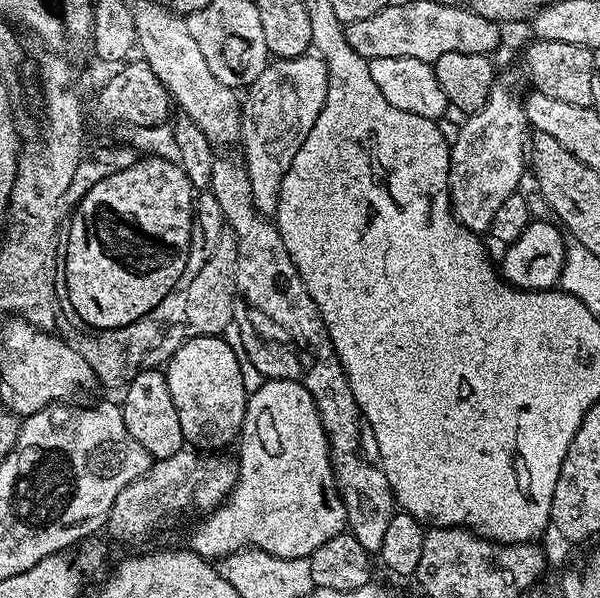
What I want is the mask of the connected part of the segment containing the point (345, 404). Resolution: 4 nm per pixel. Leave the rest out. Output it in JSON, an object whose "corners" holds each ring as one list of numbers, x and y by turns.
{"corners":[[224,154,217,155,214,162,214,174,212,175,211,189,214,198,218,198,218,206,222,206,222,214,224,215,224,222,227,227,231,228,236,236,238,242,238,274,236,275,236,294,241,301,244,300,253,308,254,311,260,312,260,328,241,327,241,346,243,348,243,355,246,360,253,364,255,369,260,370,261,374,270,380,289,380,290,382,298,382,298,386,304,386,310,398,314,398,314,406,320,415,322,426,328,435,328,450,332,453,332,469,336,475,336,485,340,488,340,497,344,503,346,510,346,518,348,523,346,525,347,531,351,532,354,538,358,538,358,542,362,542,364,549,369,554,379,554,382,550,382,541,385,540,385,531,389,528,389,523,393,515,398,511,396,499,392,497,390,486,386,482,386,474,375,463,372,464,366,457,360,456,360,428,362,432,362,417,360,414,360,407,358,402,354,402,354,390,350,390,350,382,346,378,346,374,342,370,342,362,338,358,338,354,334,350,334,342,330,342,330,334,326,330,326,326,322,322,322,314,318,314,318,306,314,306,314,298,310,298,310,290,306,290,306,282,302,282,302,278,298,274,298,270,294,266,294,262,290,258,290,254,286,250,286,242,282,242,280,231,276,229,275,223,269,217,262,215,262,213,252,205,252,195,250,194,250,174,246,170,243,159,239,155,224,156]]}

